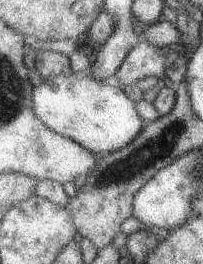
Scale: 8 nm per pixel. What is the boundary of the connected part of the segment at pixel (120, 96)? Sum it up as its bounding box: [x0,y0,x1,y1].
[34,72,147,156]

